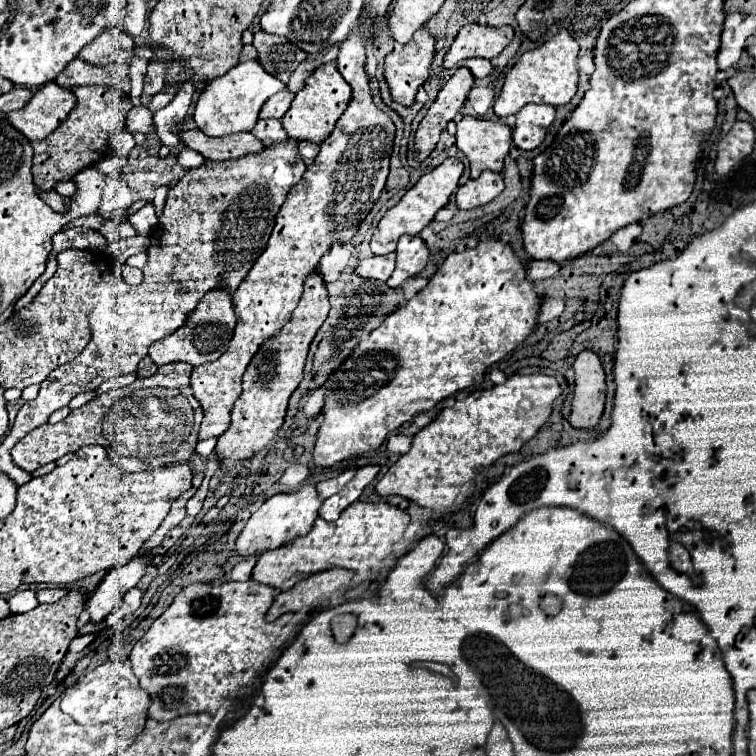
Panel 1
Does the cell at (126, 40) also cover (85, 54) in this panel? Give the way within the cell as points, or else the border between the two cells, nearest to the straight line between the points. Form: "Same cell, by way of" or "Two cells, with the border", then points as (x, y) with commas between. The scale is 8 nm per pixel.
Same cell, by way of (107, 44)

